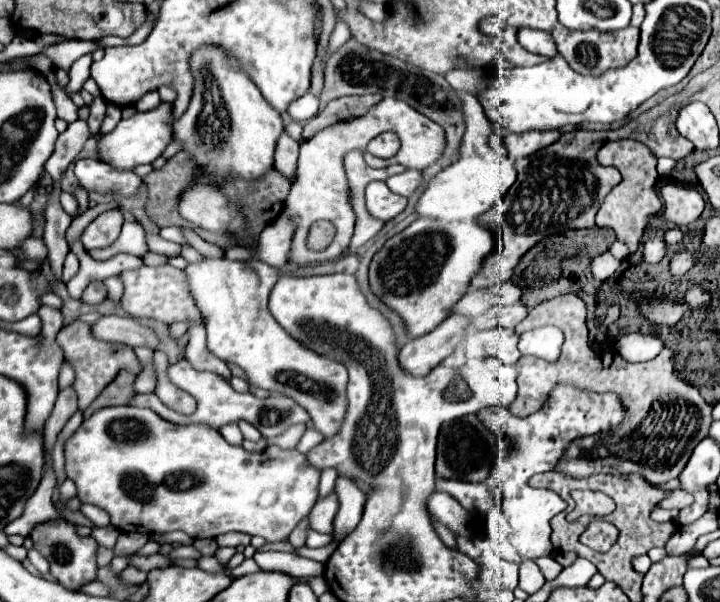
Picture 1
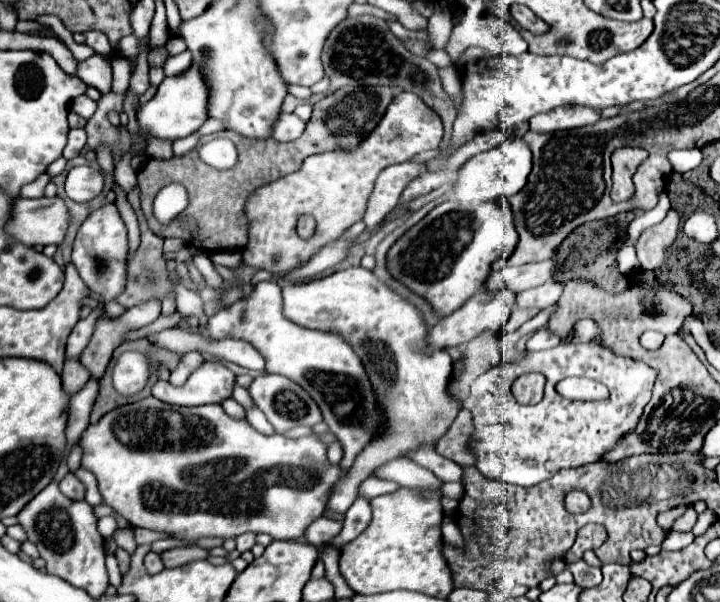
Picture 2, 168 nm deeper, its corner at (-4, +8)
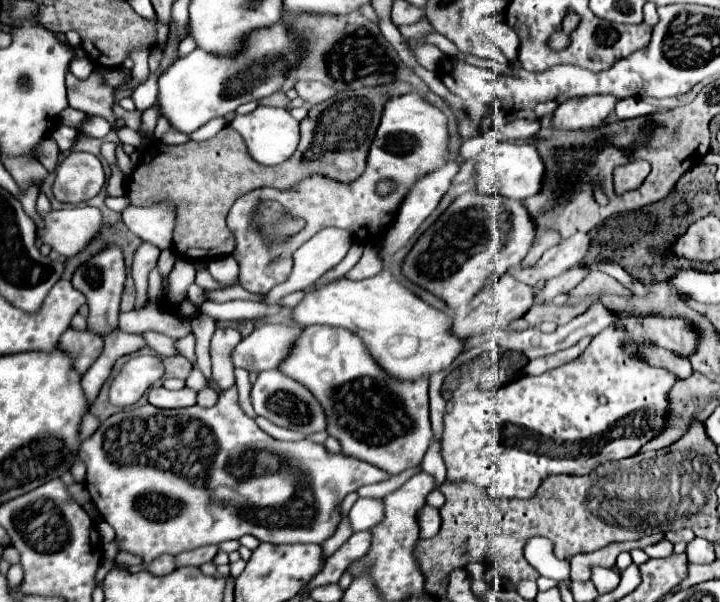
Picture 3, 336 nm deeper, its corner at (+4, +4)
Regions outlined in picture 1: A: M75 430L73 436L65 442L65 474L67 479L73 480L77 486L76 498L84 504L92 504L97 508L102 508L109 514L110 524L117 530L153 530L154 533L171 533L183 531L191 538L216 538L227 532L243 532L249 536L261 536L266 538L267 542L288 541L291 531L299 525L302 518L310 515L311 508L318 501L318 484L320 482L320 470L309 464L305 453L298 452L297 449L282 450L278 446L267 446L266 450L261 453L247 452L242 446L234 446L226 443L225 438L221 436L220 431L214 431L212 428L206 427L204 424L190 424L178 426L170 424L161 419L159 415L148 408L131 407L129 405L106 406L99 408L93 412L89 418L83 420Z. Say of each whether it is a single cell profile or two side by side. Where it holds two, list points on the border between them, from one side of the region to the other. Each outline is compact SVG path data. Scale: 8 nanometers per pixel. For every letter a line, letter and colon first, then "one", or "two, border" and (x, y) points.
A: one

